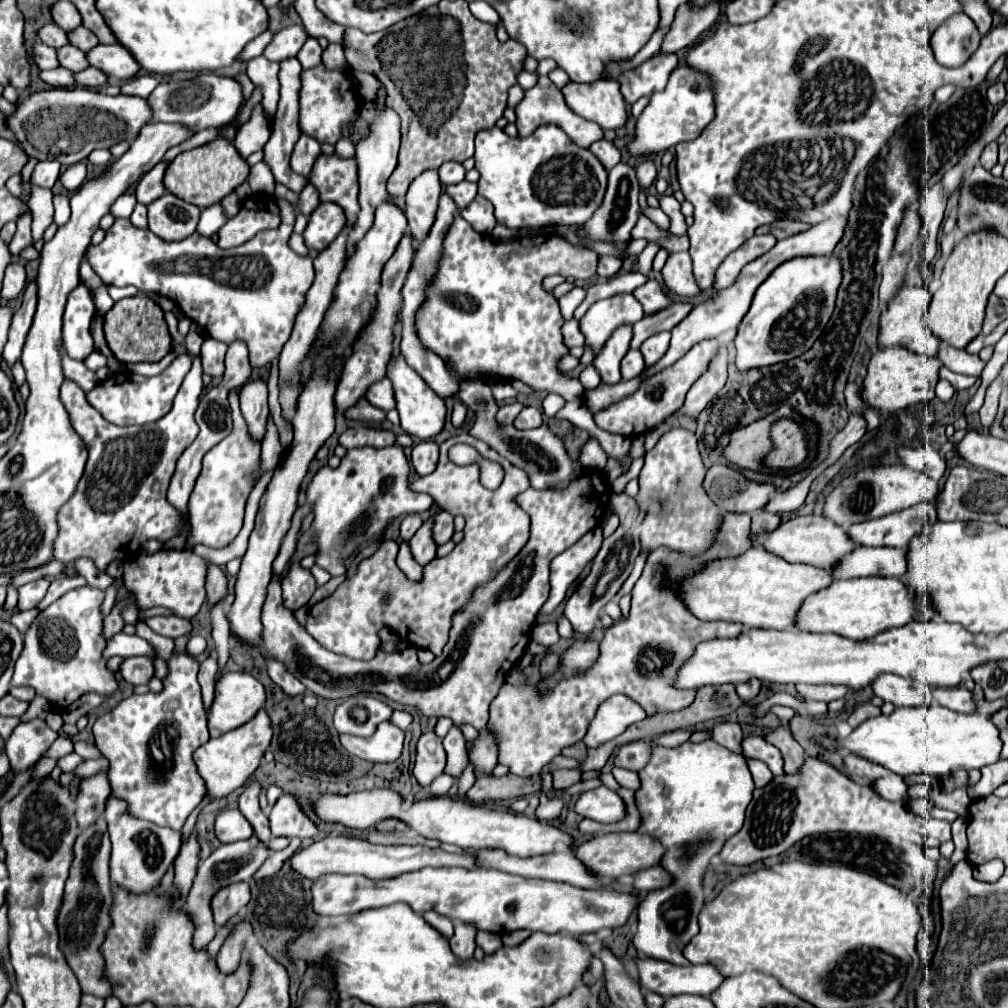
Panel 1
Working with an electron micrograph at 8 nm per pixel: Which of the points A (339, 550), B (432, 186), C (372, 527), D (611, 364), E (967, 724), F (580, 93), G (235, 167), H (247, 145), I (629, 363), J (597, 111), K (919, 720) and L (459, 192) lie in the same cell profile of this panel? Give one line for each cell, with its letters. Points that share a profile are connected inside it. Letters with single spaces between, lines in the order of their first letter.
A C
B
D
E K
F J
G
H
I
L

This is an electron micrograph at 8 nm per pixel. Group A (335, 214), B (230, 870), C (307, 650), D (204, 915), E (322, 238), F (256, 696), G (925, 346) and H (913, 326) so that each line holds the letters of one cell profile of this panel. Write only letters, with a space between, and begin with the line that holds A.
A E
B D
C
F
G H

